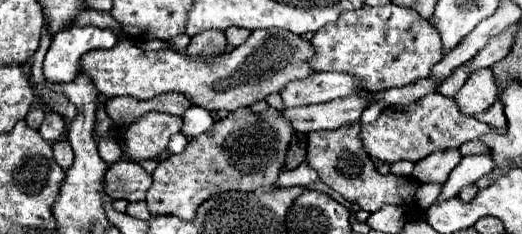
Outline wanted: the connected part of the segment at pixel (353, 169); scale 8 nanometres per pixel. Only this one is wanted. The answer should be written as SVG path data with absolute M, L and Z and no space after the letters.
M359 124L339 128L339 130L321 130L309 134L307 144L307 164L317 170L323 184L327 184L331 190L341 194L347 202L355 202L365 212L377 212L387 204L401 206L409 216L419 214L419 206L415 202L415 192L419 188L417 180L411 176L383 176L375 170L371 158L363 150L363 144L359 140Z

